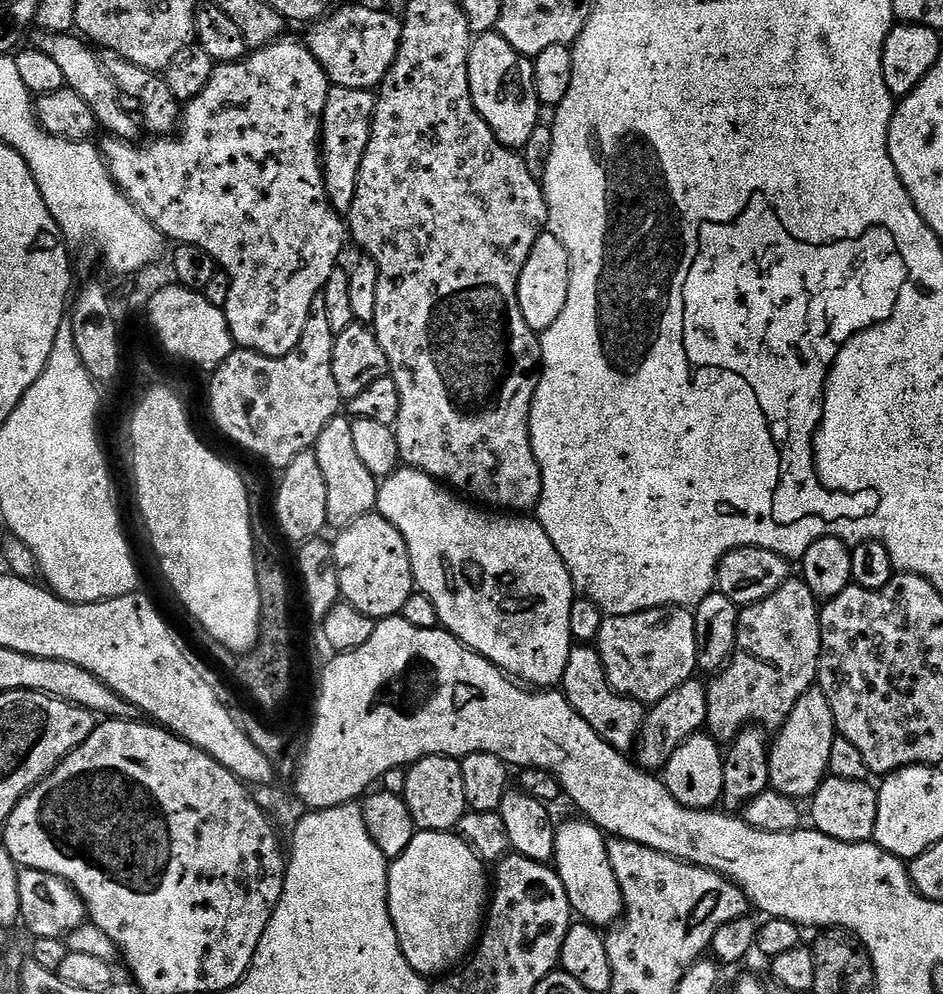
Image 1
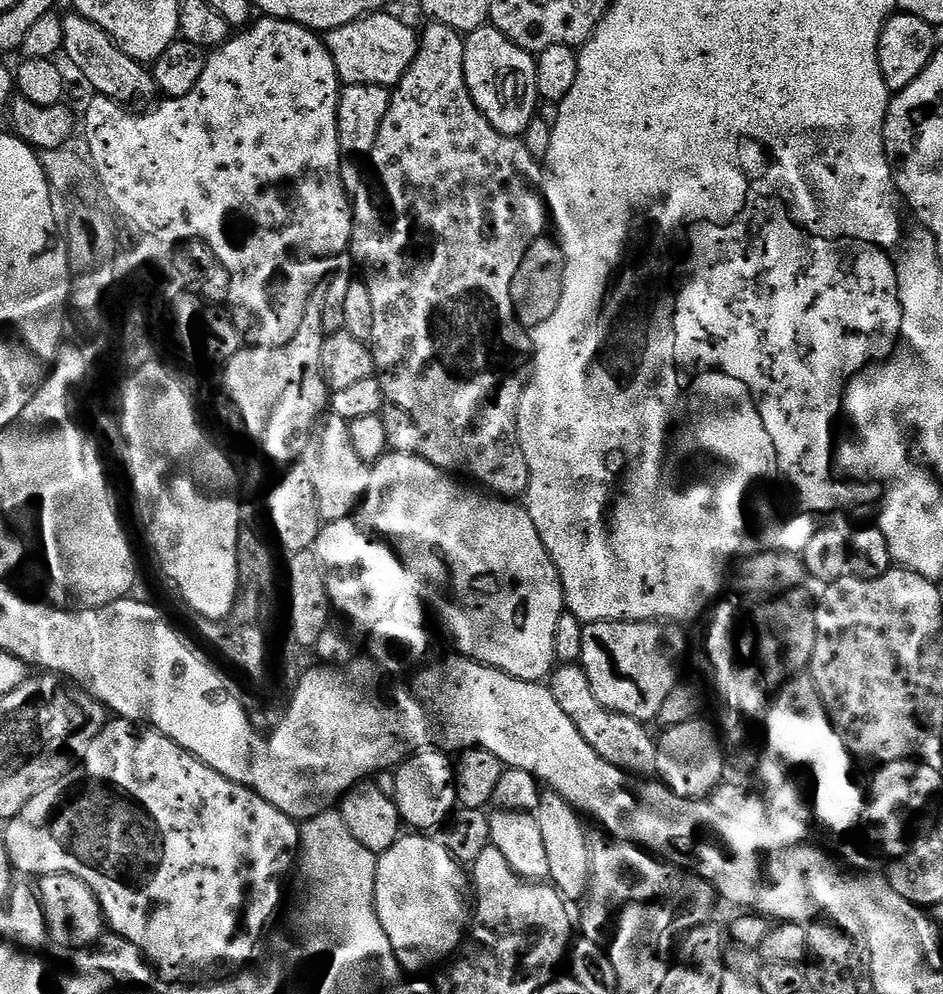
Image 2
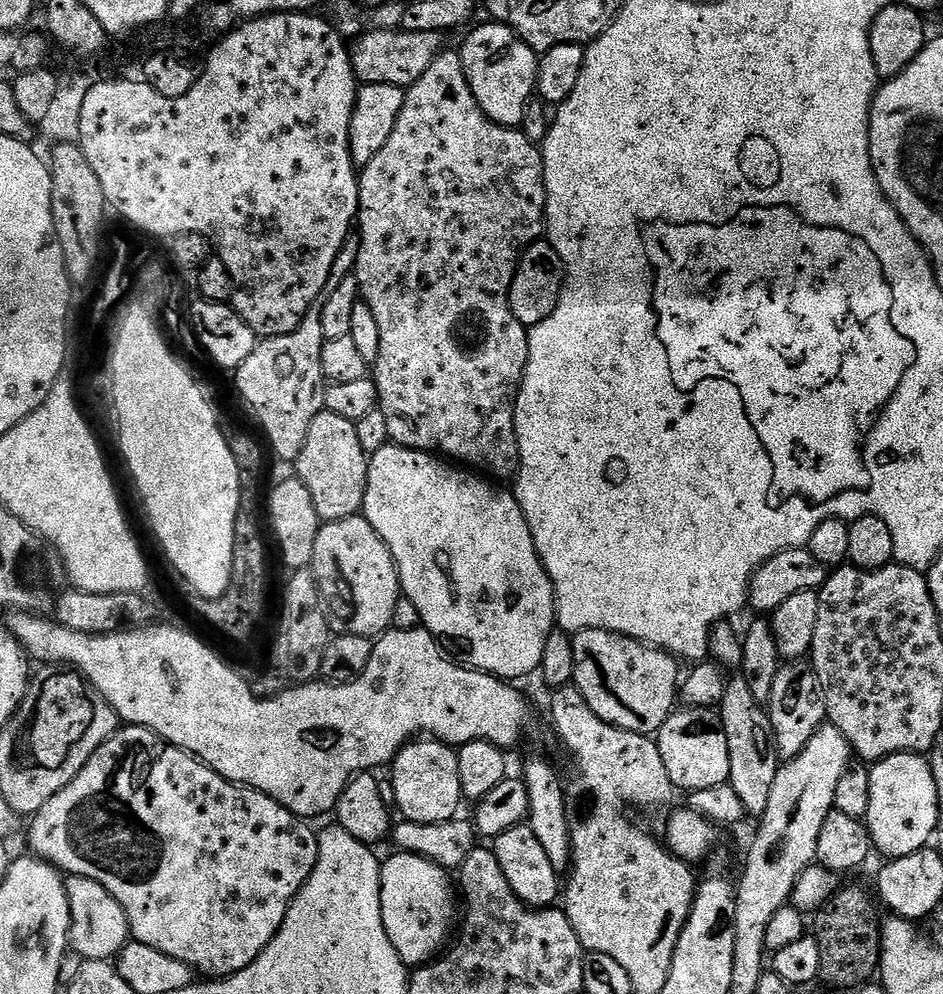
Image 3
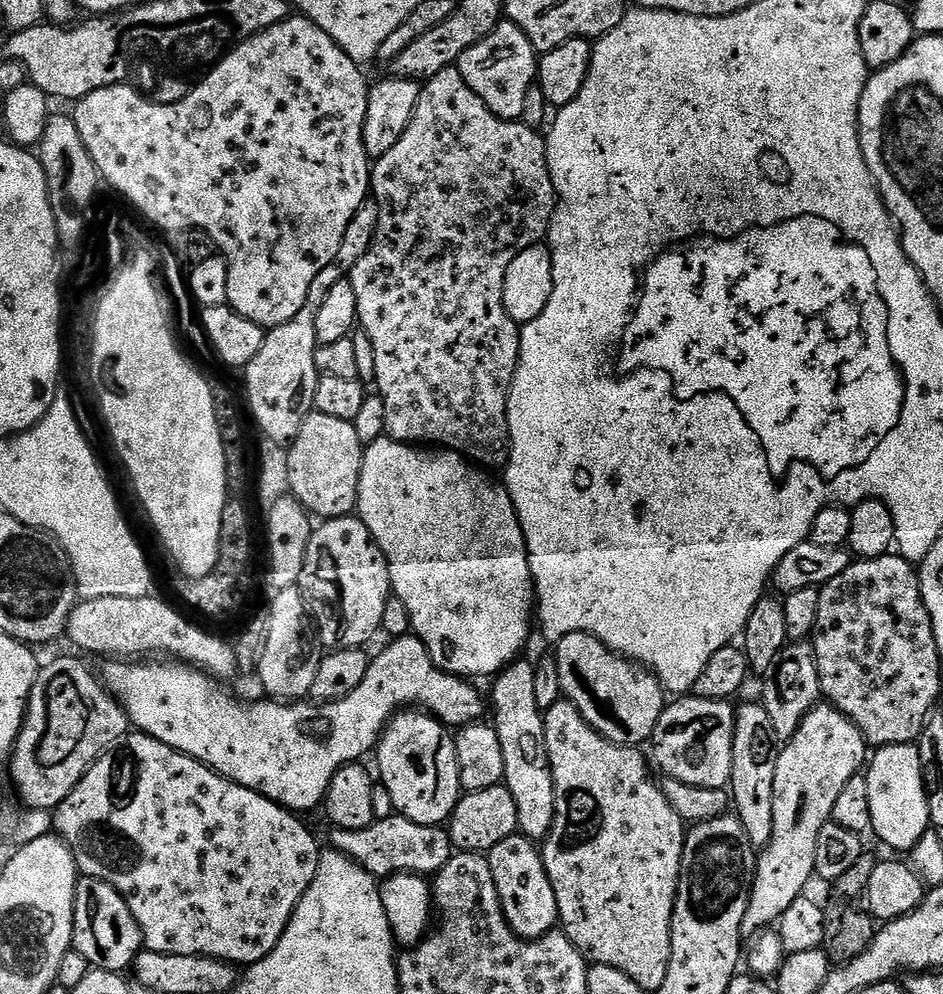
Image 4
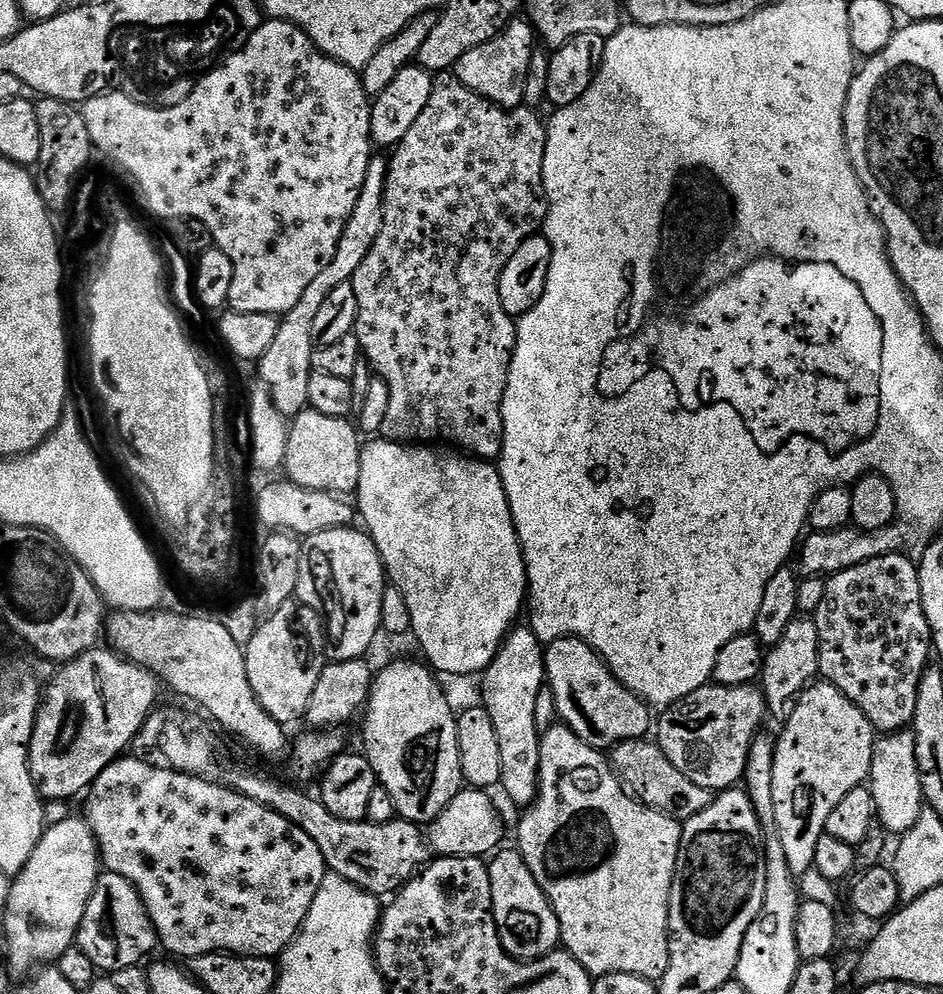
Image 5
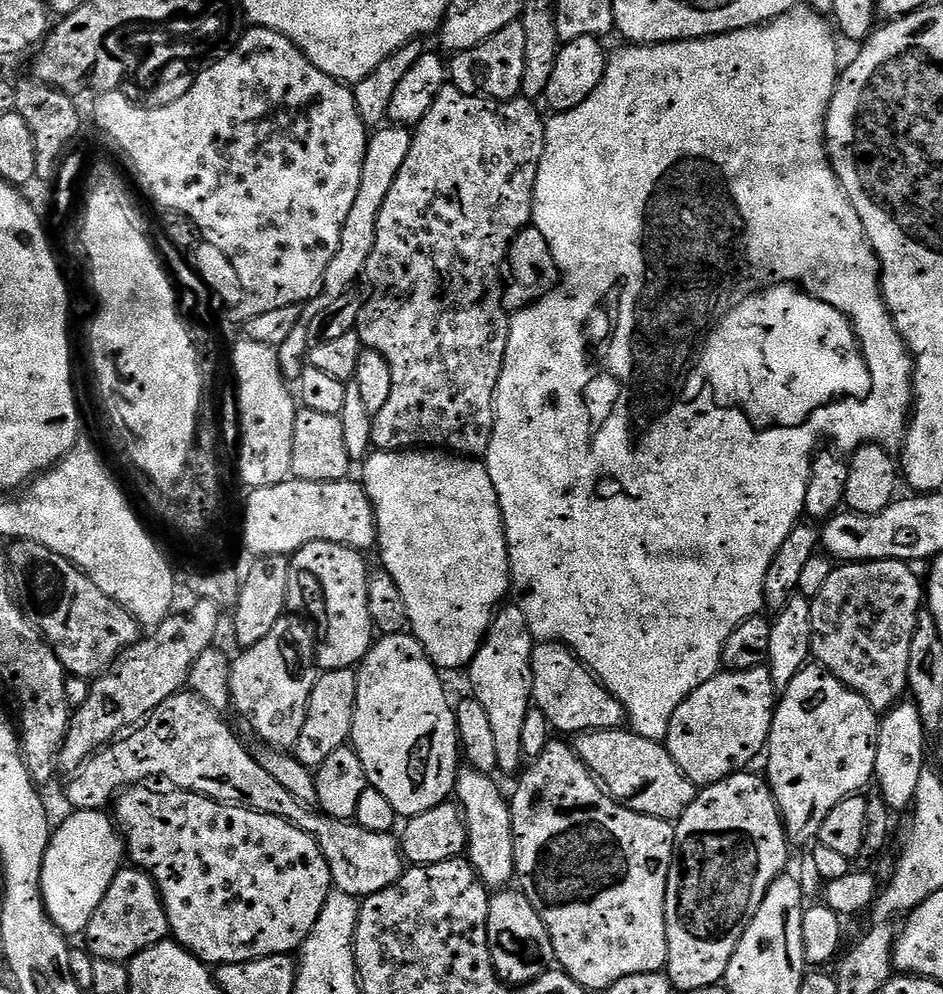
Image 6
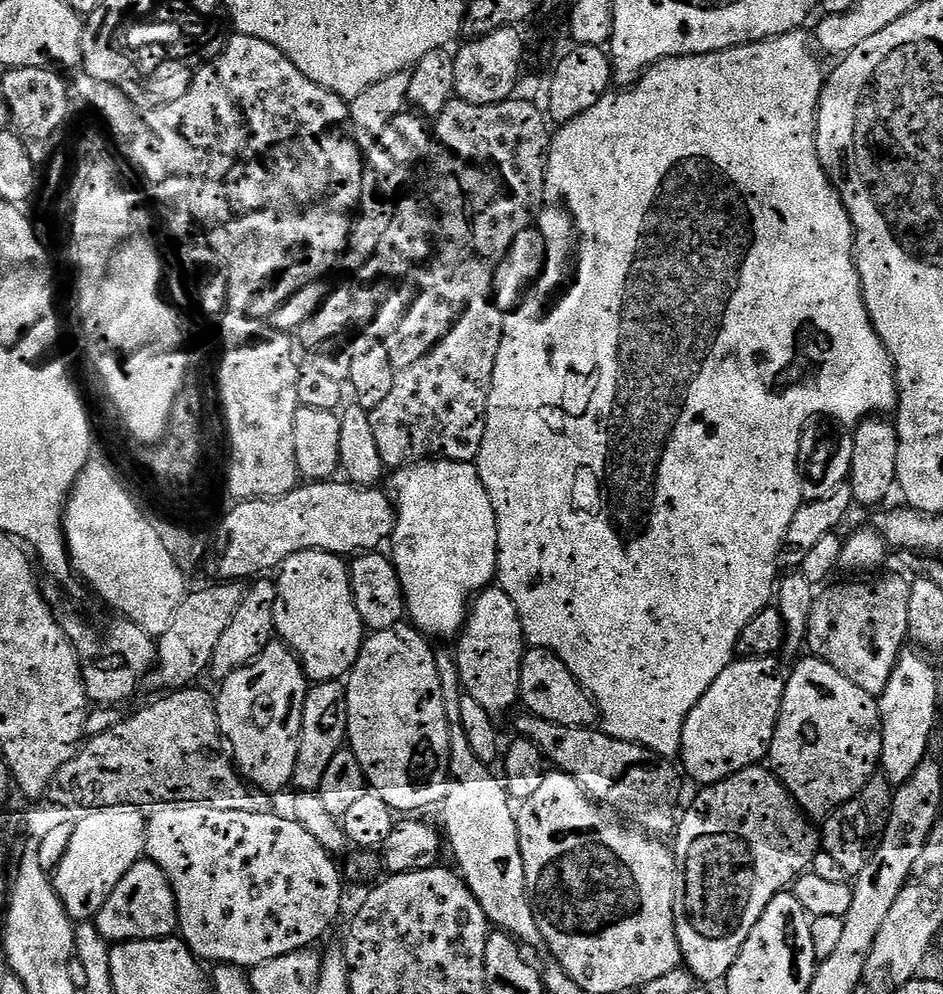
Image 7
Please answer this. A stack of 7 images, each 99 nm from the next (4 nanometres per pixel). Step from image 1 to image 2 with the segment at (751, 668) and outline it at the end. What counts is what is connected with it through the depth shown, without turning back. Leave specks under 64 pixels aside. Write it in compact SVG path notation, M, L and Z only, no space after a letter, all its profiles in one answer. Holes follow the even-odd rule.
M803 587L795 588L785 596L771 600L755 613L756 616L756 652L760 655L758 667L763 679L769 685L783 685L785 682L809 671L814 654L814 642L816 641L816 606L814 596L804 592Z

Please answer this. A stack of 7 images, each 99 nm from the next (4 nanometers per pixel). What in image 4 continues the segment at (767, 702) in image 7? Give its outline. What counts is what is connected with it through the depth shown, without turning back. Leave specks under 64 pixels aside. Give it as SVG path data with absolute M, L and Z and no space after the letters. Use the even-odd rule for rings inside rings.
M695 694L673 700L658 718L658 726L654 726L650 756L655 767L660 767L669 780L727 789L732 783L736 708L727 700L708 700Z

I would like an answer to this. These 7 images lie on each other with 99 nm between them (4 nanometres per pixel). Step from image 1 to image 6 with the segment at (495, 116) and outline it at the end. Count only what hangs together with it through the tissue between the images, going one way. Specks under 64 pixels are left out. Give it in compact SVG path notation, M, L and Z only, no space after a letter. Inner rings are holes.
M520 22L498 30L498 34L470 50L455 53L450 60L450 80L455 88L486 100L503 102L519 97L525 70L526 30Z

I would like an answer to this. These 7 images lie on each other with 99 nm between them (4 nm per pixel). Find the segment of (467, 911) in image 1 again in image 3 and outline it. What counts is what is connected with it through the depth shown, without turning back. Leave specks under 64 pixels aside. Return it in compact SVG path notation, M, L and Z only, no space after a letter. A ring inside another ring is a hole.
M397 851L395 855L389 860L385 859L380 866L382 922L386 926L386 934L390 934L394 950L398 950L398 958L402 958L406 966L427 964L449 943L448 931L451 930L452 919L456 916L456 900L458 904L454 880L453 877L452 880L448 877L451 876L449 869L440 868L433 860L416 856L413 852Z

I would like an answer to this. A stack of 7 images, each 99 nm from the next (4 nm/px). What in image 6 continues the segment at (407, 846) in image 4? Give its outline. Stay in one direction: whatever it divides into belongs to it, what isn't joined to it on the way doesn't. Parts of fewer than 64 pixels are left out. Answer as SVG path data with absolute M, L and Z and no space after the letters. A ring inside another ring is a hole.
M181 690L166 698L166 702L155 708L139 727L129 731L123 738L105 744L96 755L84 761L69 775L72 776L68 780L68 800L73 804L71 807L81 812L99 812L107 809L117 799L118 794L125 790L152 782L148 780L165 780L169 789L196 792L199 796L209 796L211 800L218 800L222 804L252 808L255 812L277 816L298 826L298 830L310 834L318 842L332 871L333 885L347 896L367 898L400 880L406 871L406 861L400 850L399 839L392 832L374 834L370 830L362 830L354 822L334 820L322 811L313 810L309 805L298 802L298 798L294 798L294 794L290 794L290 790L286 790L286 786L282 786L282 782L278 782L274 774L264 769L259 759L256 761L244 749L243 742L232 733L231 726L220 716L223 715L217 709L212 708L191 690Z

